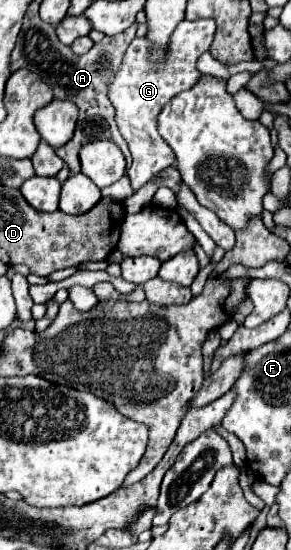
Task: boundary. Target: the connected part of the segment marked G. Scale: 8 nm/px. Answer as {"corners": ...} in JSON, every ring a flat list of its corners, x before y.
{"corners":[[201,19,201,21,181,21,173,33,171,47,169,47,169,61,163,65,153,65,147,59,149,43,147,39,133,39,129,45,129,51,125,53,121,71,117,73,115,81,109,85,109,99,113,107,117,109,117,125,121,129,121,135,125,137,129,151,133,155,133,165,129,167,127,175,133,183,133,189,141,189,155,173,163,171,165,167,171,167,175,163,175,153,169,147,165,139,161,139,157,129,157,117,161,109,181,91,193,87,201,73,195,67,195,61,201,53,205,53,213,41,215,35,215,23,213,19]]}

